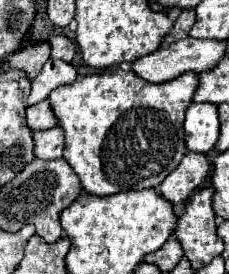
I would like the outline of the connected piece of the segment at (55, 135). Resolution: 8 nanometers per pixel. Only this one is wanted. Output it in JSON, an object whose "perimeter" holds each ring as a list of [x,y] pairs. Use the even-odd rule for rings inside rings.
{"perimeter":[[[51,128],[43,132],[33,132],[35,136],[35,156],[43,160],[53,160],[63,156],[65,140],[63,140],[63,128]]]}

